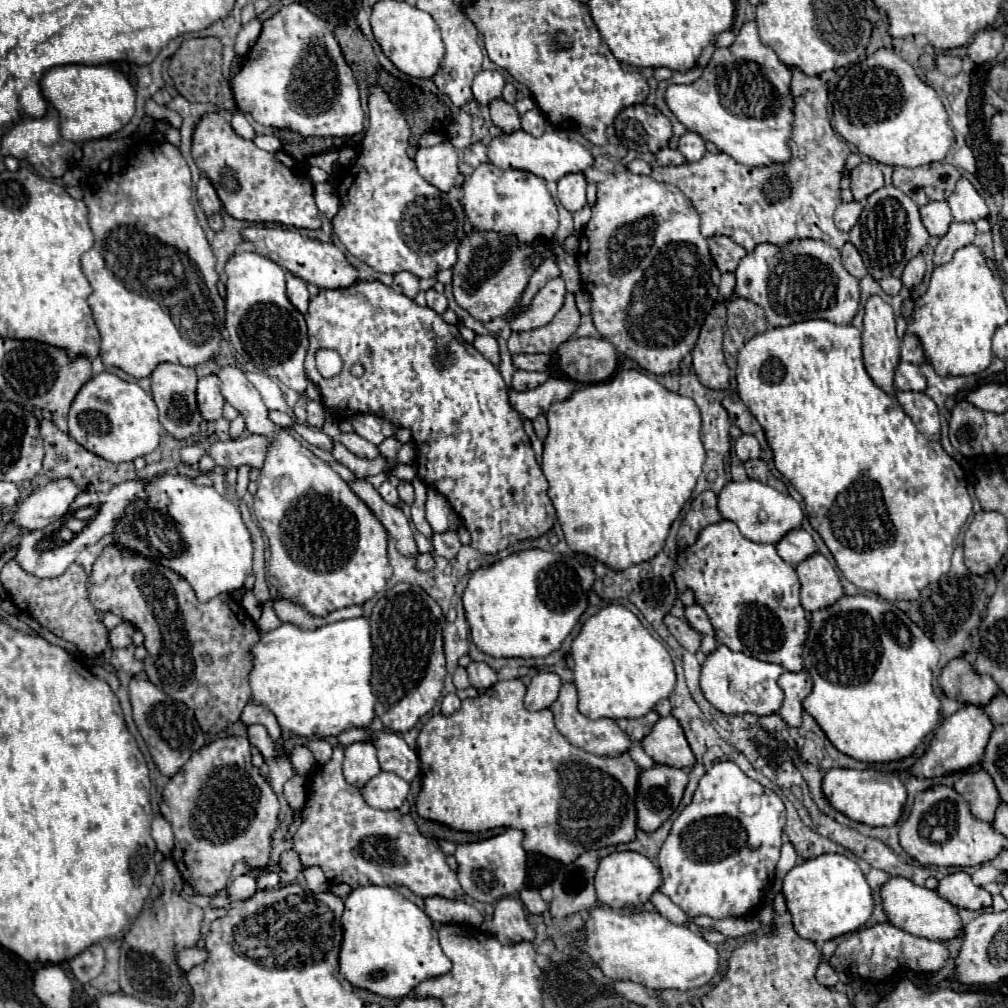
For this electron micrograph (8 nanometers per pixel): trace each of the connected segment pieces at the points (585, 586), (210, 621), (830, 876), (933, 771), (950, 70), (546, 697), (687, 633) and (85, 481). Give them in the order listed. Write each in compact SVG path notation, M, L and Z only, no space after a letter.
M545 550L511 554L489 568L473 572L463 592L463 608L473 644L493 658L549 656L561 648L585 612L593 580L591 568Z
M117 540L107 544L95 560L87 578L87 592L95 610L117 614L143 632L147 678L171 694L171 698L185 702L195 712L203 732L217 734L239 720L241 710L251 698L251 646L261 638L241 604L229 594L199 602L185 578L135 550L121 548Z
M823 854L791 868L783 878L781 892L793 916L797 934L815 944L823 944L831 938L863 928L873 912L873 892L863 872L857 862L843 854Z
M965 704L953 716L945 718L945 722L937 728L937 732L929 744L929 750L921 756L921 760L915 762L915 766L911 768L911 774L919 776L919 778L935 778L941 774L971 768L973 764L981 762L991 732L993 732L993 722L985 714L985 710L975 704Z
M937 54L935 62L937 62L939 72L943 72L945 76L957 76L961 70L961 58L951 56L951 54Z
M539 672L537 676L533 676L531 684L527 686L527 694L525 694L525 706L527 710L543 710L547 706L551 706L561 690L561 678L555 672Z
M667 616L665 618L665 626L669 628L669 632L677 638L677 642L689 650L689 652L697 652L701 646L701 634L697 630L693 630L685 620L679 620L675 616Z
M41 418L39 420L39 432L41 432L41 438L45 442L43 472L51 480L71 478L81 492L107 492L107 490L111 490L111 486L115 486L119 482L127 482L127 480L137 478L133 462L115 464L115 462L109 462L109 460L105 460L105 458L101 458L101 456L85 450L73 438L69 438L67 434L63 434L51 420Z

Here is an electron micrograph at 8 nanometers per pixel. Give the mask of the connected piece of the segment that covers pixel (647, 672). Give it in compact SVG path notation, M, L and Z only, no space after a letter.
M609 604L591 616L571 644L579 710L591 718L641 718L675 688L675 668L667 648L649 634L633 612Z

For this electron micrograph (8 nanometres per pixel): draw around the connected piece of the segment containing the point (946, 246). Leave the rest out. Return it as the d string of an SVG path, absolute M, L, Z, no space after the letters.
M951 222L947 234L935 246L933 264L935 266L947 264L953 258L955 250L971 244L973 238L975 238L975 226L971 222Z

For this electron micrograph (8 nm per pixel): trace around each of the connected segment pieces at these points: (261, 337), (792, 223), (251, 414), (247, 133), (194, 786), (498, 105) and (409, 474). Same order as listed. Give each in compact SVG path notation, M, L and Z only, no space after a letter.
M243 252L233 254L227 260L225 272L227 272L225 326L229 330L233 348L245 362L255 364L261 372L277 378L279 382L283 382L301 396L293 411L297 420L305 422L307 396L303 394L307 388L307 376L303 370L303 360L307 356L309 338L303 314L287 298L285 270L257 252Z
M795 66L791 68L791 72L793 72L793 78L791 78L793 132L791 132L791 140L789 140L791 160L755 168L755 166L743 166L727 154L707 152L699 162L687 162L687 164L679 164L679 166L653 166L651 178L677 186L693 202L695 210L701 216L701 234L705 238L725 234L725 236L733 238L735 242L739 242L747 252L751 252L761 242L771 242L771 244L783 246L783 244L791 242L793 238L823 240L823 242L835 246L837 250L841 250L843 244L849 240L849 234L841 232L833 224L833 212L841 204L839 182L841 182L841 174L845 168L845 160L851 152L849 144L831 128L829 118L821 116L809 104L803 102L805 90L825 92L827 84L819 76L807 76Z
M225 366L219 372L223 398L245 418L245 426L251 434L267 438L267 456L257 480L255 516L265 530L271 546L269 560L269 584L273 584L281 598L299 604L311 616L327 616L333 610L341 610L353 604L365 604L377 592L381 592L393 574L387 560L387 530L371 514L367 504L357 498L349 484L319 456L305 448L291 436L287 428L271 422L269 410L261 400L257 388L247 380L245 372L237 366Z
M235 112L233 114L233 120L231 120L231 126L235 130L235 134L239 134L241 138L247 138L247 140L253 140L255 138L255 132L253 132L253 126L247 122L247 118L241 114L241 112Z
M227 736L197 750L183 770L165 784L159 808L175 834L171 858L195 894L215 896L223 890L235 862L245 862L257 870L267 866L271 838L279 822L279 800L259 768L251 764L247 738Z
M503 98L491 100L489 102L489 110L491 110L493 124L501 132L511 132L511 130L519 130L521 128L521 118L519 118L515 106L509 104L509 102L505 102Z
M397 464L397 466L386 473L388 477L396 476L400 481L411 482L415 477L415 470L412 466Z

